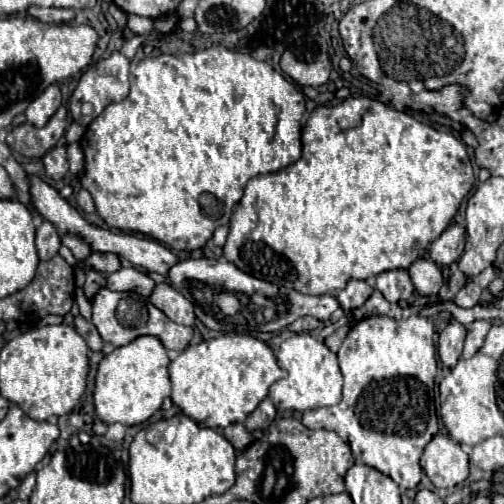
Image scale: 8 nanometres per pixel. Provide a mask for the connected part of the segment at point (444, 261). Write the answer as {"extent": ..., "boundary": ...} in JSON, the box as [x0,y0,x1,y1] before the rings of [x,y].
{"extent":[429,223,465,267],"boundary":[[[453,223],[441,237],[437,237],[429,247],[429,257],[439,267],[449,267],[457,263],[465,247],[465,229]]]}

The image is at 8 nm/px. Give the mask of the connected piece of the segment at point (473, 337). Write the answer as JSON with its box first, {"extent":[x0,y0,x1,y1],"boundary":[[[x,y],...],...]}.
{"extent":[463,321,491,359],"boundary":[[[473,321],[471,325],[467,325],[467,339],[465,339],[465,347],[463,347],[463,359],[473,357],[481,349],[489,329],[491,329],[491,321]]]}

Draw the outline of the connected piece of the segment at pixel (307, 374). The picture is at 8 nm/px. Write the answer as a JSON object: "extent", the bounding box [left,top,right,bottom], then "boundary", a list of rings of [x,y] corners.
{"extent":[269,333,343,411],"boundary":[[[297,333],[283,341],[277,363],[287,371],[287,377],[275,381],[269,389],[269,399],[279,411],[309,411],[319,407],[331,407],[341,401],[343,375],[337,365],[337,355],[329,351],[323,341],[313,339],[309,333]]]}

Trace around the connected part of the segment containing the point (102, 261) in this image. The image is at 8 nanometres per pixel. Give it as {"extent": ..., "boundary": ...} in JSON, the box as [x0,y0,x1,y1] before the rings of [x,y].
{"extent":[85,253,121,273],"boundary":[[[91,253],[91,257],[85,259],[85,267],[101,273],[115,273],[121,269],[121,261],[113,253]]]}

